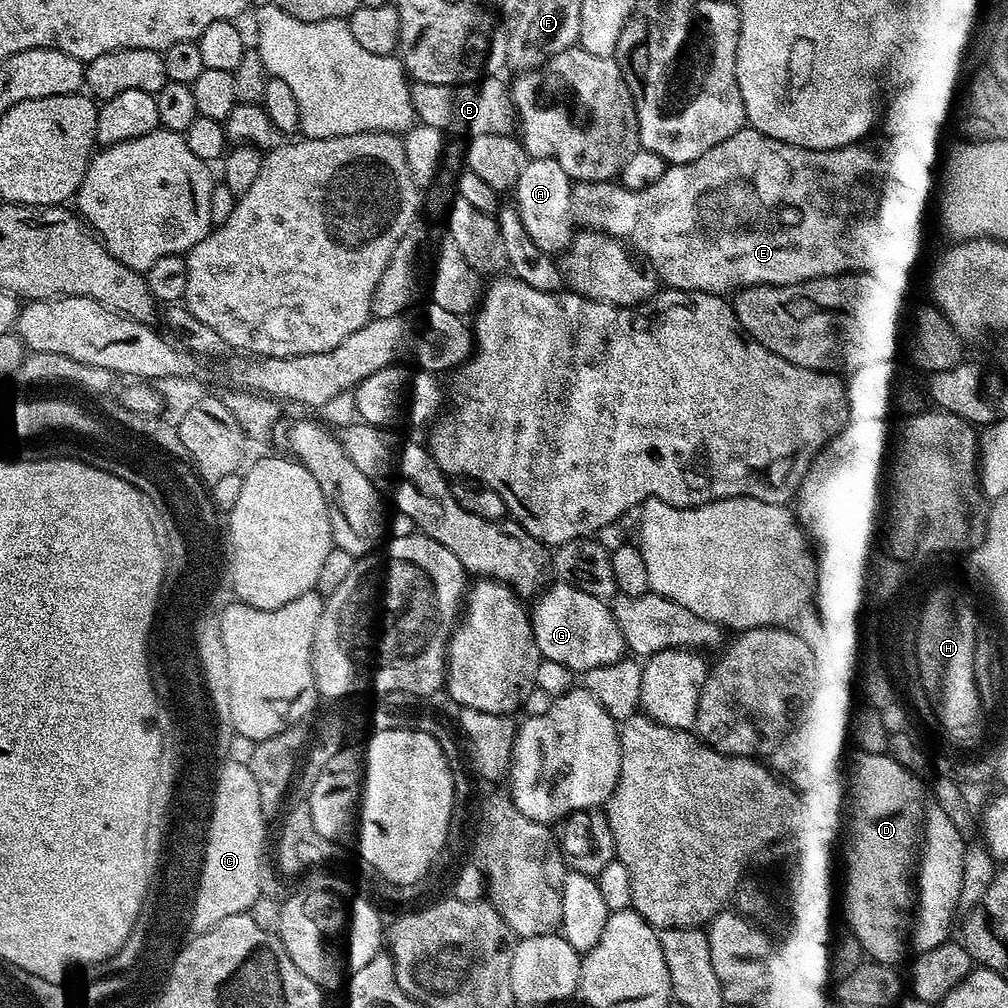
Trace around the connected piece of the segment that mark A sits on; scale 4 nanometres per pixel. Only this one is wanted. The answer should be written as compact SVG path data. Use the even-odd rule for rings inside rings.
M529 159L522 170L522 178L518 178L514 189L514 207L521 216L527 234L541 252L556 254L571 245L574 235L572 185L573 181L569 180L566 170L562 170L556 160Z

